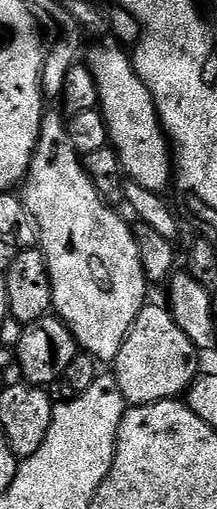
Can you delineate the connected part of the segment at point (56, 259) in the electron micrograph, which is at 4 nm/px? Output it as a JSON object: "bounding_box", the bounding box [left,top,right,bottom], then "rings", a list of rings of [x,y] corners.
{"bounding_box":[22,110,150,364],"rings":[[[49,110],[40,126],[40,136],[28,174],[22,180],[22,198],[36,223],[38,243],[48,258],[52,278],[52,305],[55,314],[70,329],[81,352],[93,355],[101,364],[111,364],[118,357],[138,313],[146,305],[150,290],[148,279],[138,257],[133,228],[119,215],[115,206],[104,202],[84,172],[82,156],[74,149],[68,136],[66,119],[59,110]]]}

